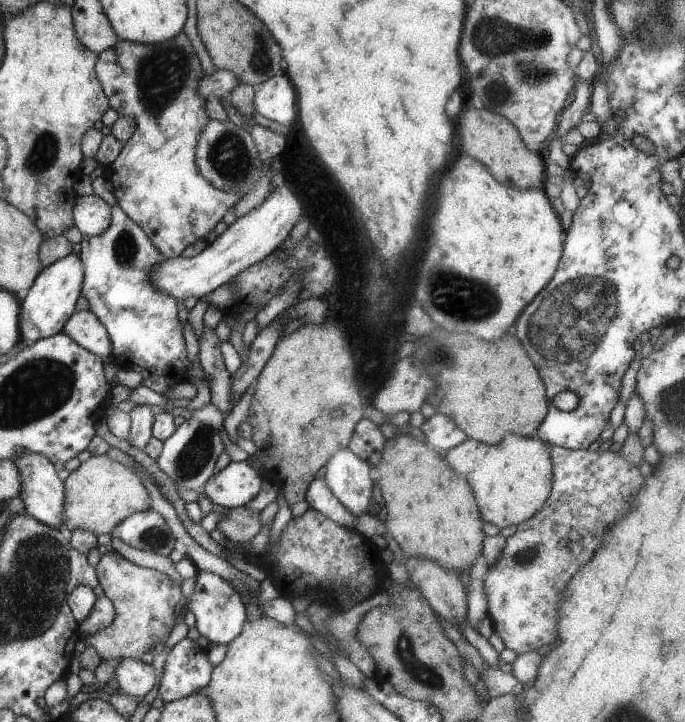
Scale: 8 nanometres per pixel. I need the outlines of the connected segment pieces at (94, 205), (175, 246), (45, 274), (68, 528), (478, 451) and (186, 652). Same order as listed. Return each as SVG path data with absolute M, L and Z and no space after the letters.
M94 193L77 196L72 208L72 221L83 235L97 236L111 224L110 206Z
M183 32L155 44L118 40L111 48L96 55L94 72L107 97L108 106L118 116L129 116L135 120L133 134L123 143L117 158L102 173L109 189L119 208L143 230L143 234L159 250L161 256L168 259L180 255L188 244L205 238L225 212L243 196L243 192L235 194L217 190L212 184L205 182L195 164L197 138L208 119L206 99L195 94L195 86L202 76L195 51Z
M73 252L42 268L31 286L20 296L19 336L25 342L38 341L62 330L64 322L74 313L77 298L81 296L83 264Z
M107 454L91 455L63 481L63 531L68 536L75 528L84 528L95 536L111 534L115 524L137 511L149 509L149 494L139 478L127 466L113 462Z
M511 433L505 434L493 446L464 440L449 449L445 462L473 490L483 522L495 524L501 529L527 520L547 500L553 482L549 447L541 440Z
M179 640L165 658L157 697L165 704L198 693L209 683L212 668L195 641Z

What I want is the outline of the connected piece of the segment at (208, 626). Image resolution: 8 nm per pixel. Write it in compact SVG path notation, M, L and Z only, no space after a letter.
M198 571L195 576L195 589L188 598L185 608L195 617L195 628L208 645L227 645L239 634L246 622L243 598L230 586L229 582L215 574Z

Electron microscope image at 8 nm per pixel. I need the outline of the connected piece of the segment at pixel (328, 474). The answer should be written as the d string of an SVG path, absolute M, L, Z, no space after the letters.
M347 448L333 452L324 466L323 482L357 519L365 513L376 481L371 467Z

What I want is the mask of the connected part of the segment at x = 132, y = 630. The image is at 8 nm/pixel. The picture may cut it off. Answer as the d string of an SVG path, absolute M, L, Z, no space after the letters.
M115 550L105 552L94 566L103 595L114 607L113 621L98 632L79 635L85 647L91 646L100 659L144 659L148 646L159 640L165 642L172 628L173 619L182 605L180 588L167 576L152 569L131 564Z

